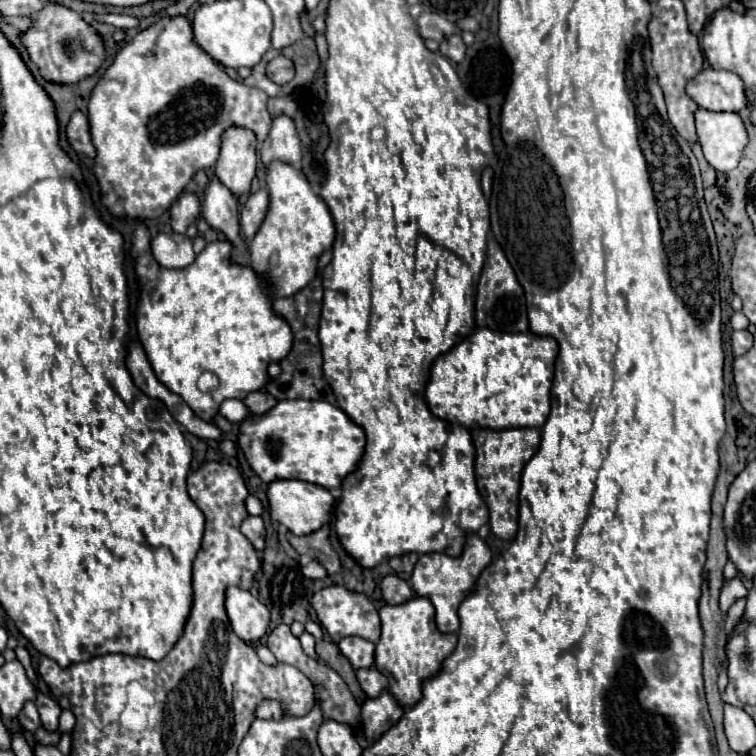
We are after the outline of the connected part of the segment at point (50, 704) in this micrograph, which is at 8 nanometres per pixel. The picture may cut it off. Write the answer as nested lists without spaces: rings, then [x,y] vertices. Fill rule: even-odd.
[[[38,694],[36,698],[36,706],[38,706],[38,712],[40,712],[40,720],[42,720],[42,726],[50,732],[58,730],[58,716],[60,716],[60,706],[54,698],[46,696],[46,694]]]

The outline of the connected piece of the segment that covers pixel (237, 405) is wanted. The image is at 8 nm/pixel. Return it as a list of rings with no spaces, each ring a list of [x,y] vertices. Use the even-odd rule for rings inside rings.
[[[224,400],[224,404],[220,406],[220,414],[230,422],[242,422],[248,416],[248,408],[242,400]]]

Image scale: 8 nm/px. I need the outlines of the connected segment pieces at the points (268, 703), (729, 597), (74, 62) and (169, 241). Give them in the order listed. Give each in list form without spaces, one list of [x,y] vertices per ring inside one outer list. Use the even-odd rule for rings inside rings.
[[[264,700],[257,707],[256,716],[266,720],[278,720],[278,718],[284,716],[284,712],[280,708],[280,702],[276,702],[276,700]]]
[[[736,576],[736,578],[730,578],[730,580],[724,580],[724,586],[722,586],[722,594],[720,594],[720,610],[722,612],[728,612],[728,608],[742,596],[746,596],[748,590],[746,586],[742,584],[742,580]]]
[[[44,4],[44,8],[32,18],[32,26],[22,32],[20,40],[30,60],[38,66],[40,76],[54,84],[78,84],[92,76],[106,60],[104,38],[86,24],[80,14],[62,4]]]
[[[162,232],[152,240],[152,254],[164,268],[186,268],[196,258],[192,240],[186,234]]]

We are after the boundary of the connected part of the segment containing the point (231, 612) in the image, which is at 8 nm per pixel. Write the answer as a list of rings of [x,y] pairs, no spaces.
[[[228,588],[226,592],[226,612],[232,630],[246,644],[258,644],[270,626],[268,608],[254,598],[250,592],[240,588]]]

